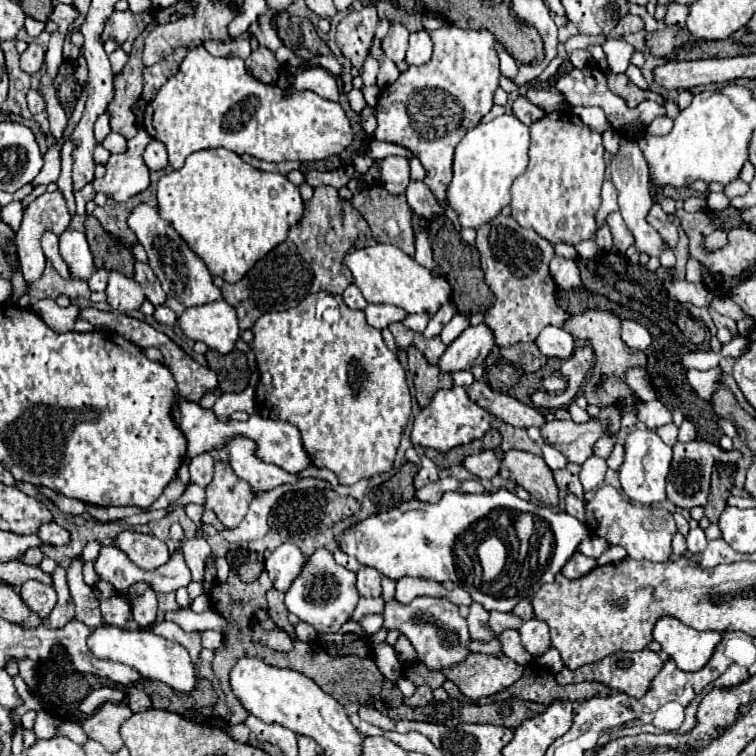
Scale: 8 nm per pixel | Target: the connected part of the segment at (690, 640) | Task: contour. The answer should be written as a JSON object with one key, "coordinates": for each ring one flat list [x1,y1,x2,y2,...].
{"coordinates":[[661,617,653,627,653,639,683,671,699,671,713,655,721,639,717,631,695,631,675,617]]}

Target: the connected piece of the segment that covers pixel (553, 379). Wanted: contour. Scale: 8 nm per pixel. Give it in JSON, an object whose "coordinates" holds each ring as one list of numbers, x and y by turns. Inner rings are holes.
{"coordinates":[[553,374,550,377,543,378,540,386,548,392,561,391,561,382,566,382,567,387,567,381,561,375]]}

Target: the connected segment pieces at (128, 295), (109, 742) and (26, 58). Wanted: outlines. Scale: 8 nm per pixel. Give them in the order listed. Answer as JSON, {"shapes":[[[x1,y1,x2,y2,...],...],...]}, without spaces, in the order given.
{"shapes":[[[119,271,109,273,109,283,105,293,107,293,107,303,119,313,139,309,141,303,145,301,141,285,135,279,121,275]],[[105,703,83,723,83,731,89,739,99,741,109,753,117,753,123,747,119,729,131,715,133,711,125,703]],[[29,43,27,51,21,55,21,69,29,75,37,73,43,65,43,59,45,59,45,51,39,43]]]}

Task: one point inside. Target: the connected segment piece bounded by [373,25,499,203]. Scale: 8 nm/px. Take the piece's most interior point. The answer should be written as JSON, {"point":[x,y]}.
{"point":[429,109]}

